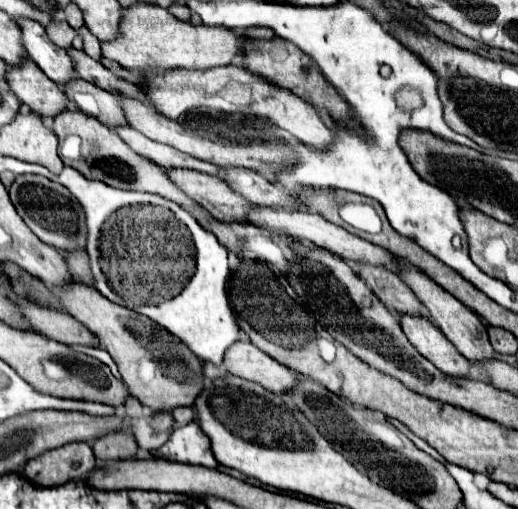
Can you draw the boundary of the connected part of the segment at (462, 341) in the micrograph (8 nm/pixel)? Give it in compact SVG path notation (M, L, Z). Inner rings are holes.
M417 269L409 271L409 275L401 275L401 279L405 283L409 283L413 293L427 307L431 323L437 329L441 329L441 333L457 347L457 351L465 359L469 359L469 361L491 361L491 359L495 359L495 351L493 351L493 347L489 343L489 337L487 337L487 327L479 321L479 317L469 307L465 307L461 301L453 299L453 295L449 295L443 287L437 287L437 283L433 283L425 273L421 273Z

